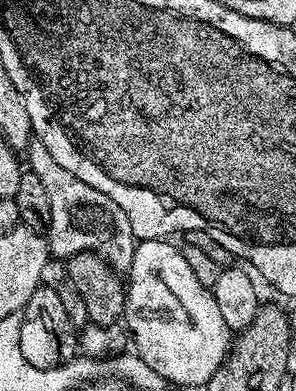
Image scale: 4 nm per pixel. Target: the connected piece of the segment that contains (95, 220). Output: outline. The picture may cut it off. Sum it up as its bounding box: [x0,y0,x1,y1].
[26,138,138,273]

